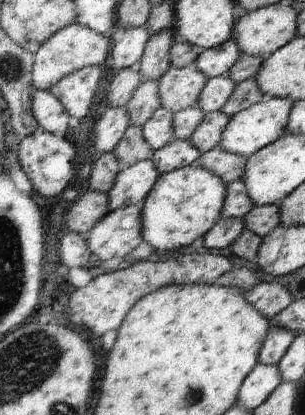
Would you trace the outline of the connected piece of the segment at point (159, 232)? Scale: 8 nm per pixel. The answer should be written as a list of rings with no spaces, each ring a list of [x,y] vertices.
[[[190,166],[161,174],[142,204],[142,239],[158,253],[177,251],[204,236],[220,220],[227,184],[207,168]]]

